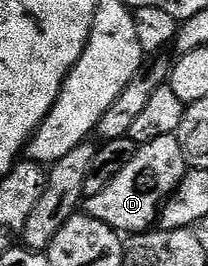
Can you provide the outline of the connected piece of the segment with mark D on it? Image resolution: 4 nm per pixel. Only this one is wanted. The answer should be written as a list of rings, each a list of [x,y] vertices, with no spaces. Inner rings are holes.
[[[177,136],[155,137],[155,141],[138,146],[135,157],[131,157],[123,173],[119,173],[119,177],[115,177],[115,181],[99,193],[99,197],[84,200],[84,214],[95,217],[95,221],[103,221],[103,225],[111,225],[111,229],[126,236],[140,235],[158,222],[165,200],[177,188],[186,170],[187,164]]]

